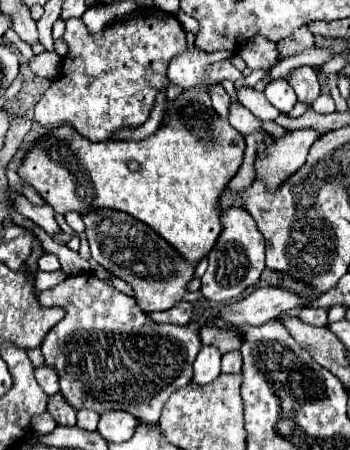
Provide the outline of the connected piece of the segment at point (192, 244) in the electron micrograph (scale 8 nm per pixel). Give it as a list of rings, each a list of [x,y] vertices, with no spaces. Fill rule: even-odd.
[[[230,59],[218,61],[208,69],[208,81],[202,87],[182,91],[176,101],[170,105],[170,123],[166,127],[160,127],[154,135],[142,139],[142,141],[88,141],[80,133],[76,133],[70,125],[62,125],[48,135],[44,135],[34,149],[26,155],[22,165],[18,167],[18,175],[24,183],[32,185],[48,205],[52,205],[58,213],[66,211],[78,211],[84,213],[92,207],[108,207],[116,211],[124,211],[142,223],[150,225],[156,233],[160,233],[186,261],[196,265],[200,259],[204,259],[210,249],[214,247],[216,239],[222,233],[222,213],[220,207],[220,195],[228,187],[230,179],[236,175],[236,171],[242,165],[244,159],[244,135],[236,131],[228,121],[222,121],[218,113],[214,113],[208,87],[214,83],[222,83],[224,79],[236,81],[242,77],[242,73],[230,63]],[[128,161],[138,161],[140,171],[134,173],[128,169]]]

